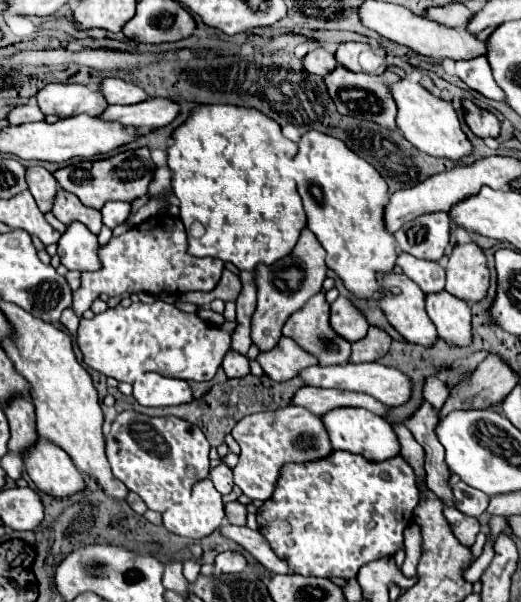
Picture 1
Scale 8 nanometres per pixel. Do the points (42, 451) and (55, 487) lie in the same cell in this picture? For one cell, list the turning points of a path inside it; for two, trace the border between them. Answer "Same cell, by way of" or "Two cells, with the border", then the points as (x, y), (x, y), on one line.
Same cell, by way of (54, 468)

